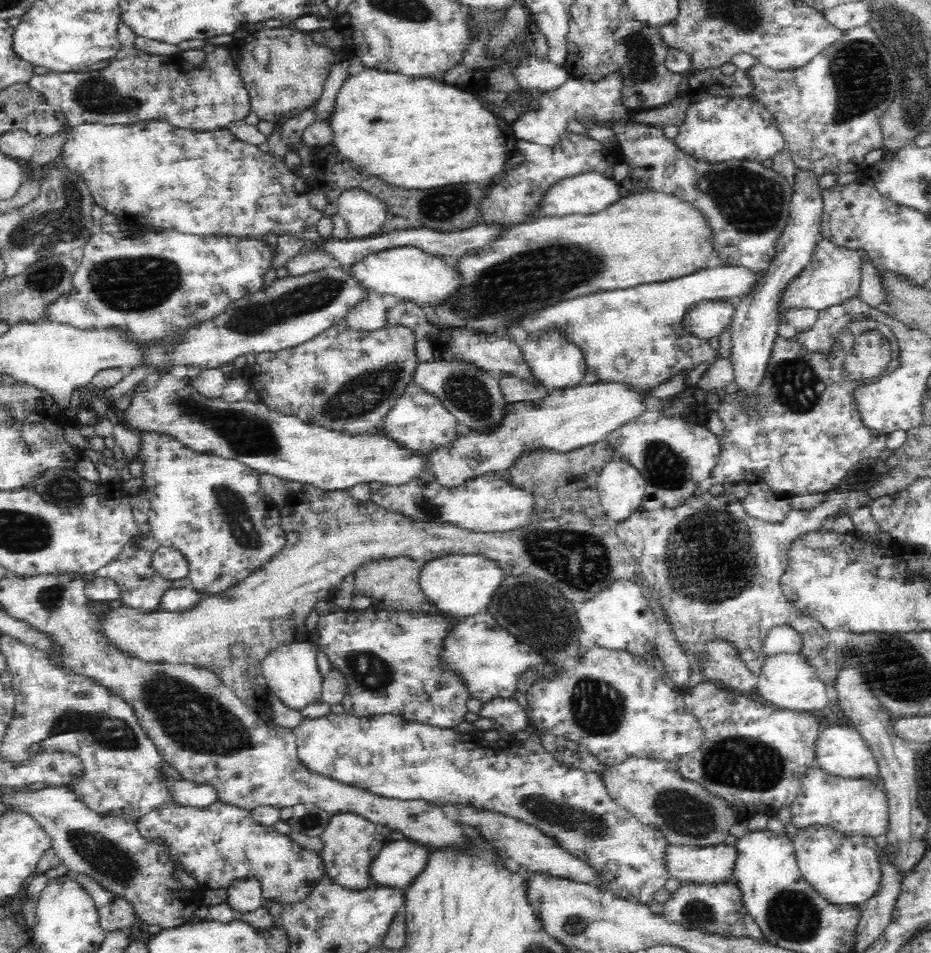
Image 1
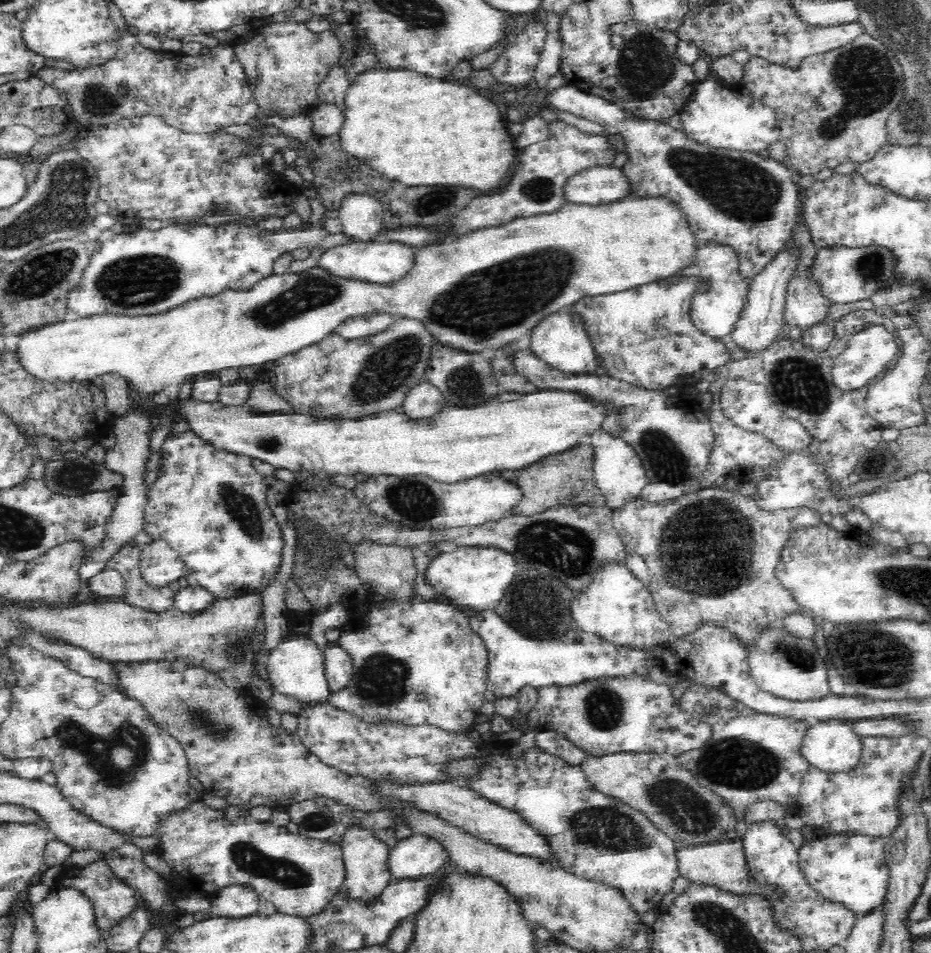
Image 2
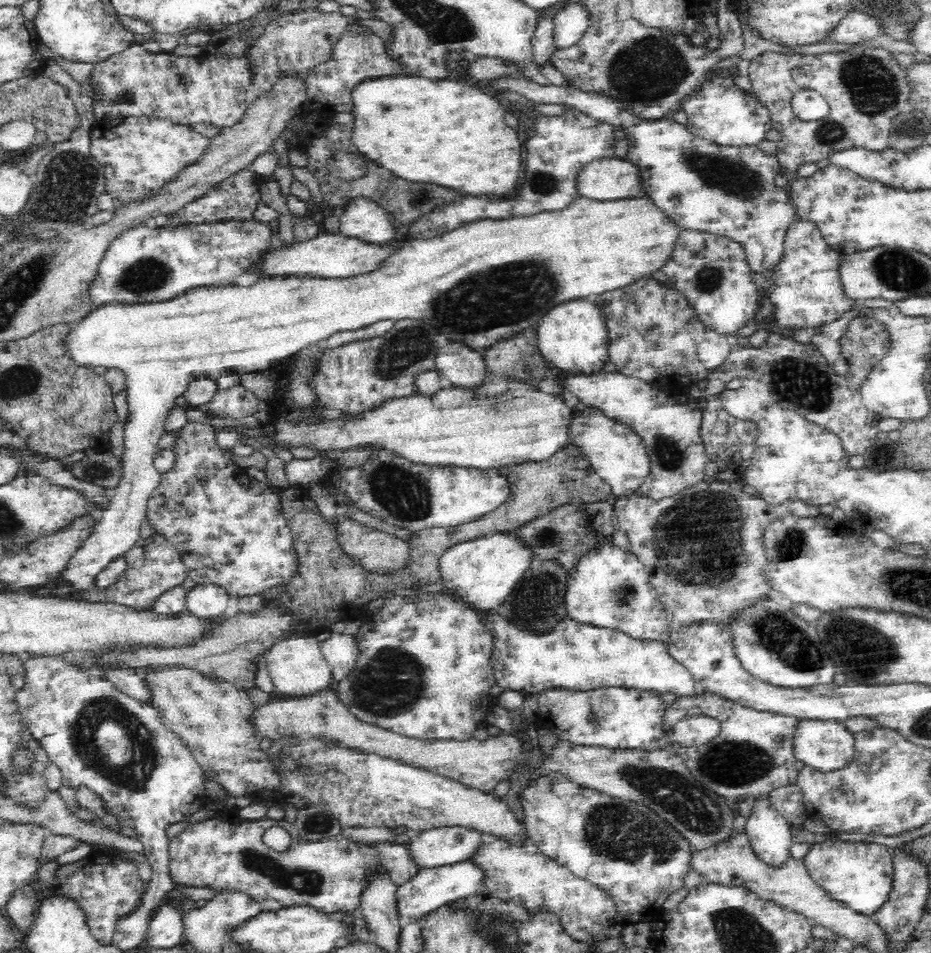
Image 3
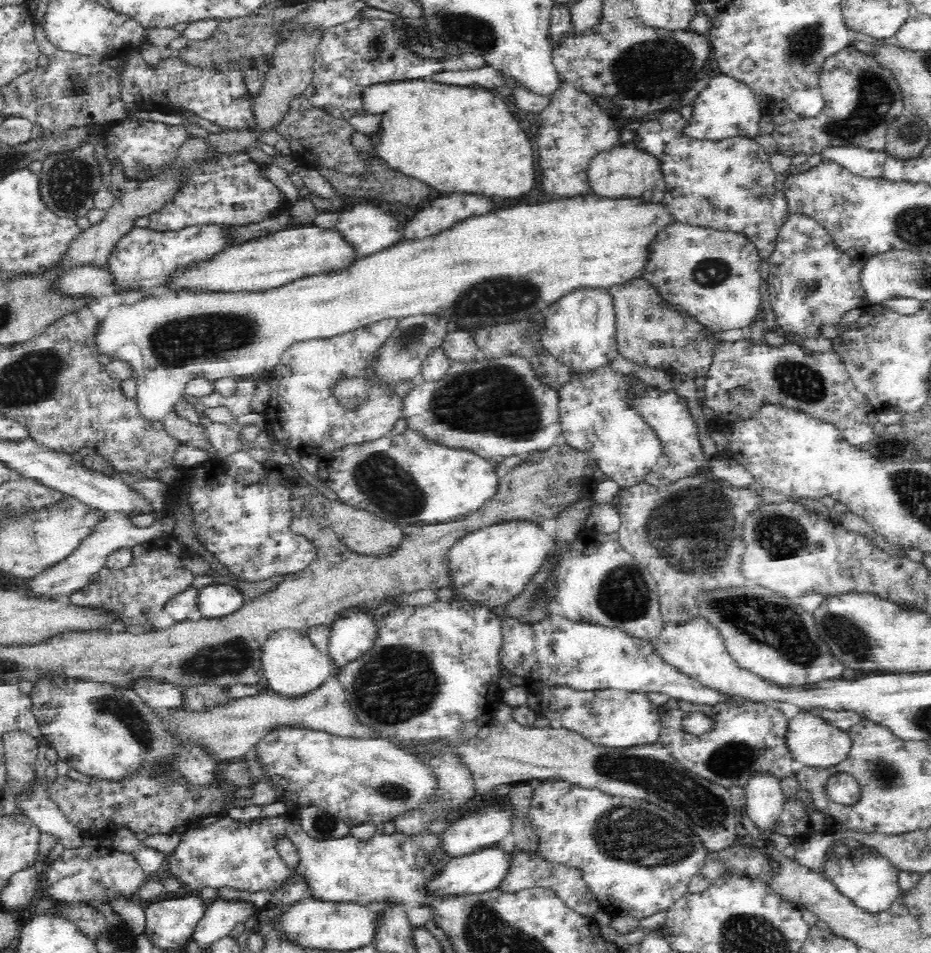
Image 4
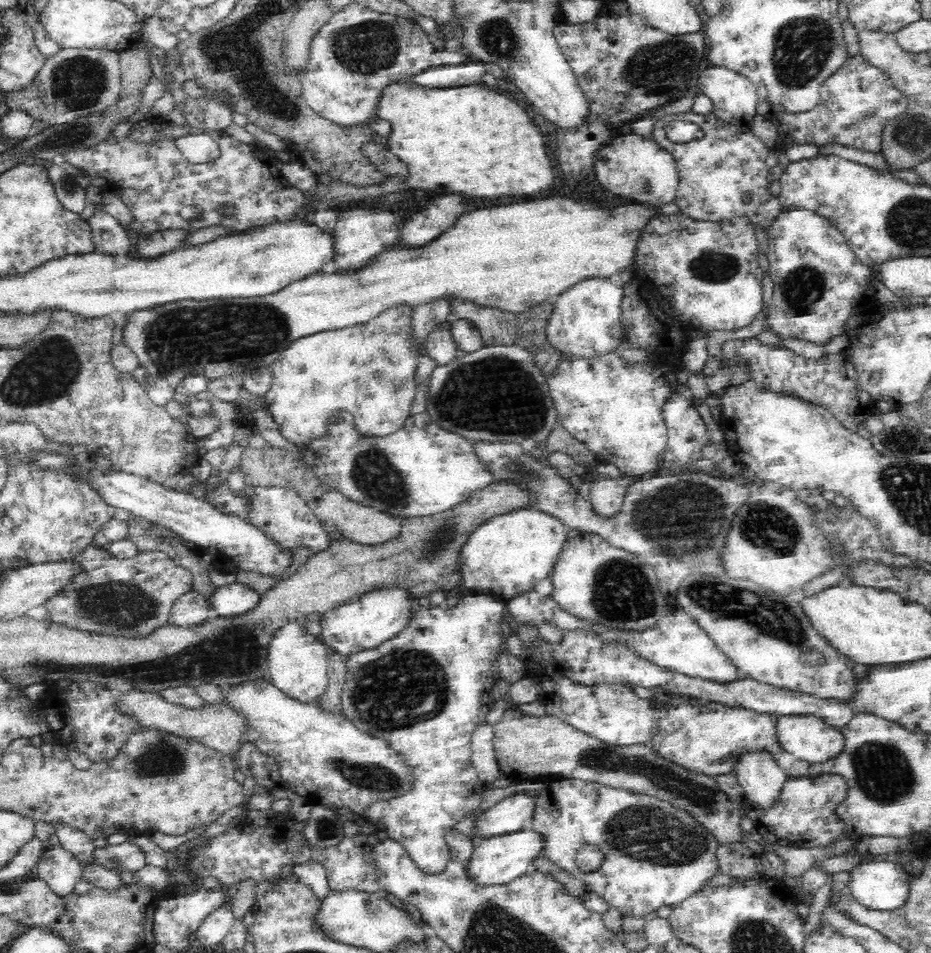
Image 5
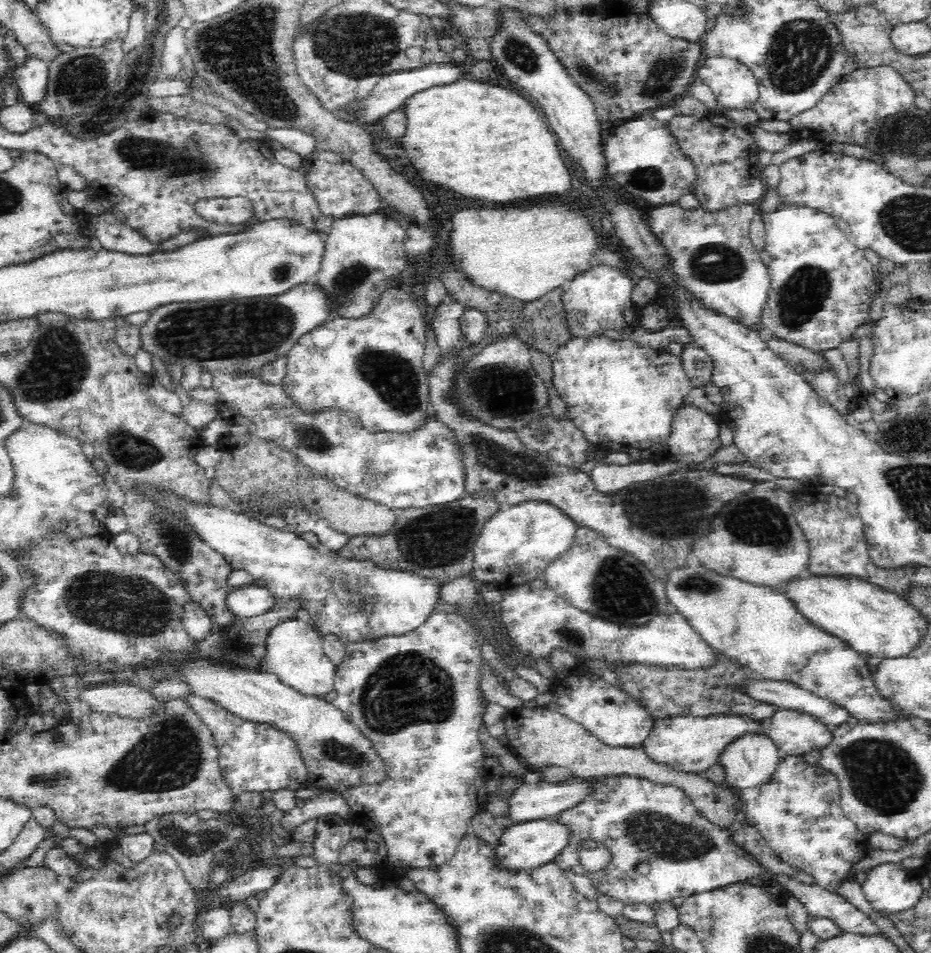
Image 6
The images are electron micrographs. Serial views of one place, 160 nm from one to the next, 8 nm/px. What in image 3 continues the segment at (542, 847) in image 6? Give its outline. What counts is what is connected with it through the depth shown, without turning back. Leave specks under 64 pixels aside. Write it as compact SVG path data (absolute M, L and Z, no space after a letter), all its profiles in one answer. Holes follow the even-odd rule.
M470 859L438 868L424 868L416 874L416 877L413 877L412 880L397 890L400 916L407 916L411 920L419 919L440 907L478 894L485 887L486 882L487 873L485 869Z

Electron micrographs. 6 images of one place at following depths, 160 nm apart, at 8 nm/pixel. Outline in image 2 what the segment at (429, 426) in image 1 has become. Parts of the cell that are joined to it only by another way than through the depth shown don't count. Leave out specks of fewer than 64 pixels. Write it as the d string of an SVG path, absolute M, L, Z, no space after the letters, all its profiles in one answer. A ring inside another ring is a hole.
M422 380L408 392L402 408L413 419L434 416L446 403L444 394L428 380Z

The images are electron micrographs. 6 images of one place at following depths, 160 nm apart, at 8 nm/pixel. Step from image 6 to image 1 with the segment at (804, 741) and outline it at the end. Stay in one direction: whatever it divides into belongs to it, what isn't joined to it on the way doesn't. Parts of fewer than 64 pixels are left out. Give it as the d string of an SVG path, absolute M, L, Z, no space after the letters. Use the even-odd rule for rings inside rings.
M823 724L823 727L818 731L813 754L815 755L815 766L833 777L880 776L875 756L866 744L863 736L860 735L858 727L852 724L845 726L840 724Z

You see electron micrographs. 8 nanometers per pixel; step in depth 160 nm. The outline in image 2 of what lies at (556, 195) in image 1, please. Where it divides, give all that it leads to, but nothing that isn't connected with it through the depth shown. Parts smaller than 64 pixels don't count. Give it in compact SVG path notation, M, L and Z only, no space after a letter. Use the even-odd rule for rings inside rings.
M596 165L578 172L564 186L566 202L608 204L630 196L629 177L613 165Z

